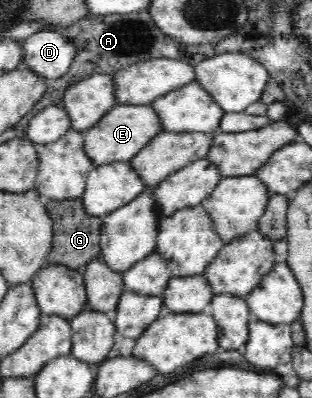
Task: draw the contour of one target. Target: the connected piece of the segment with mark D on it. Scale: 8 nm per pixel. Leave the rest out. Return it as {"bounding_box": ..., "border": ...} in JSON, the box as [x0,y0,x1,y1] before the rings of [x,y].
{"bounding_box":[23,27,78,81],"border":[[[48,27],[23,43],[23,63],[53,81],[61,78],[74,62],[78,47],[61,29]]]}

